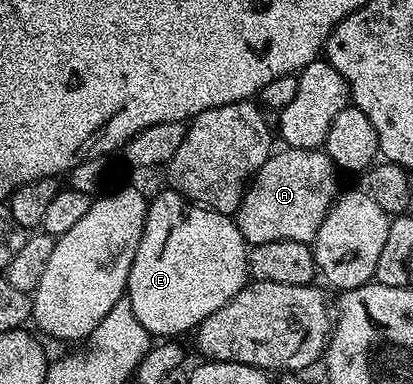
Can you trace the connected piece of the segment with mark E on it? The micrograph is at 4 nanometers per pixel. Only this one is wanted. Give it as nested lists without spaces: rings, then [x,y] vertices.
[[[166,191],[150,197],[141,242],[129,270],[125,294],[129,302],[133,302],[137,322],[141,322],[152,337],[179,338],[182,332],[190,333],[202,320],[209,318],[213,310],[221,310],[229,298],[236,296],[247,285],[249,245],[228,213],[214,212],[202,204],[191,203],[177,191]]]

